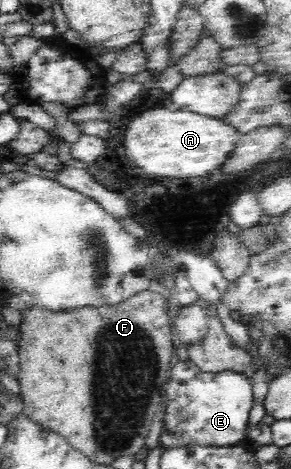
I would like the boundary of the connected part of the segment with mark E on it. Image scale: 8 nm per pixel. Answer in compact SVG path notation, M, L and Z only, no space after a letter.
M174 360L165 389L166 414L159 447L203 445L221 448L246 443L247 420L255 405L252 383L247 377L232 371L205 373L191 360Z

